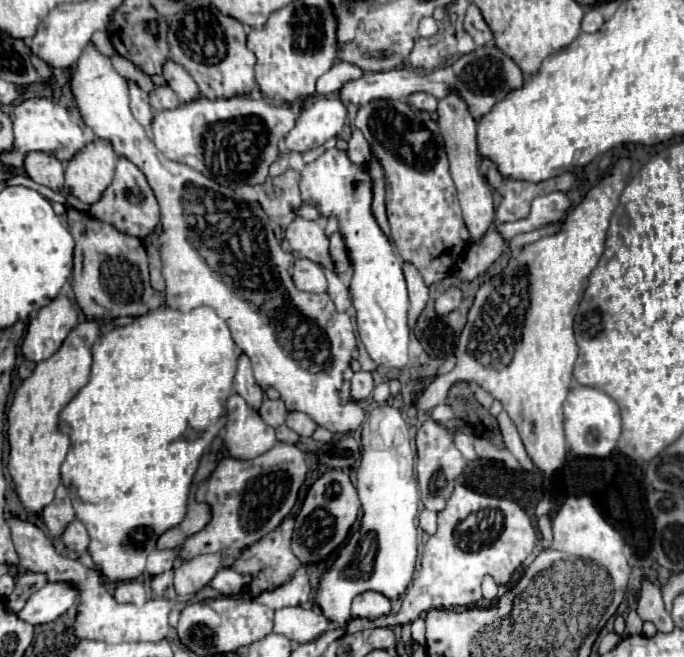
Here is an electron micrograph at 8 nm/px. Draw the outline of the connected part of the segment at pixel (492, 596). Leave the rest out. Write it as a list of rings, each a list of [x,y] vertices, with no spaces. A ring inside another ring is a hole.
[[[485,577],[485,581],[483,581],[483,597],[487,601],[497,601],[497,593],[499,593],[499,587],[495,585],[495,581],[491,577]]]

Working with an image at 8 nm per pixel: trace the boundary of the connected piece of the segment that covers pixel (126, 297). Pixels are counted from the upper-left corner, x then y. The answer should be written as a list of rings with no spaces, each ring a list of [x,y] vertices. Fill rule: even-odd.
[[[67,211],[69,229],[75,237],[72,287],[75,301],[89,320],[139,317],[159,309],[165,301],[149,283],[147,251],[139,237],[121,233],[105,221],[97,221],[85,211]]]

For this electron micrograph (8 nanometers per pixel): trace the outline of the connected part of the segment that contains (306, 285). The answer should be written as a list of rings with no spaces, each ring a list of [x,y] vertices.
[[[293,271],[293,283],[301,291],[323,293],[327,289],[327,279],[323,271]]]

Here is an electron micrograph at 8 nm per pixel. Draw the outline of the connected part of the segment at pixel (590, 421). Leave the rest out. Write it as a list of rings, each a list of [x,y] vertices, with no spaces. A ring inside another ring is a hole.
[[[574,377],[571,379],[571,387],[567,393],[567,399],[563,401],[563,435],[569,443],[569,449],[581,457],[607,457],[611,455],[611,451],[615,449],[619,435],[621,435],[621,413],[619,413],[619,405],[603,391],[595,389],[595,387],[585,387],[579,383],[573,383]]]

